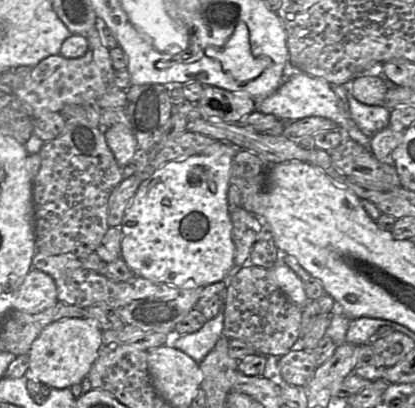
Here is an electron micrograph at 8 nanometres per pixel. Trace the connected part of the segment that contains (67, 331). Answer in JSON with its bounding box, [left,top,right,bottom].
[26,318,102,388]

